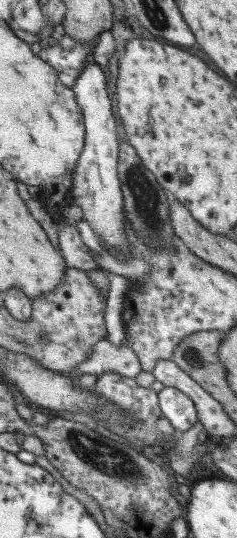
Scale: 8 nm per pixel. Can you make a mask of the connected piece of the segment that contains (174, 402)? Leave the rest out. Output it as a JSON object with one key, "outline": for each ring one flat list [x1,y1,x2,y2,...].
{"outline":[[162,388,157,393,157,403,162,416,178,434,188,430,190,426,198,421,192,400,176,388]]}

